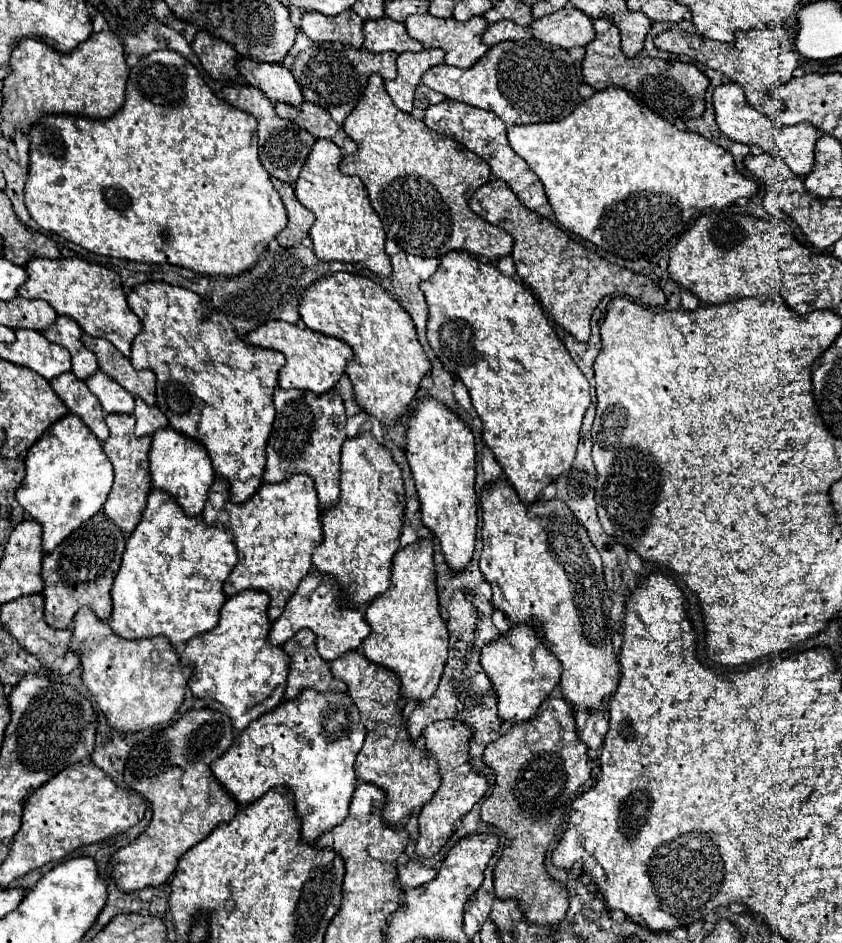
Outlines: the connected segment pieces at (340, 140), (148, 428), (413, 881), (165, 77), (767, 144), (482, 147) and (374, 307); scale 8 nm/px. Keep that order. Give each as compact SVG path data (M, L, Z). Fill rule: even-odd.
M304 102L300 108L292 108L288 104L276 104L276 114L280 118L286 118L286 120L300 124L300 128L310 132L314 138L332 140L344 154L358 152L358 146L346 136L342 126L336 124L332 120L332 116L328 116L328 112L316 104Z
M136 400L136 436L154 436L160 428L168 428L168 418L156 408L146 406L144 400Z
M404 860L398 866L398 884L402 886L402 890L428 884L434 876L436 876L436 870L422 866L420 860Z
M160 50L152 52L130 70L128 88L126 88L126 102L120 112L116 112L108 120L90 120L82 116L44 116L32 130L30 130L30 172L26 182L26 206L30 216L36 220L40 228L46 232L54 232L94 254L104 254L112 258L126 258L134 262L146 264L176 264L188 268L198 274L206 276L238 276L256 264L256 258L266 250L268 242L282 232L284 224L288 224L286 208L280 200L280 194L270 182L270 174L260 164L257 144L257 120L252 114L236 110L224 100L218 100L198 70L182 58L178 52Z
M722 84L714 90L714 110L716 110L716 124L718 128L734 142L760 146L764 152L782 158L796 176L806 176L814 168L814 146L818 140L818 130L812 124L796 124L796 126L780 126L772 122L768 116L756 112L744 98L744 92L738 84Z
M444 100L436 106L428 106L426 108L426 116L424 122L430 130L444 134L448 138L454 138L456 142L460 142L464 148L468 148L470 152L478 154L480 158L484 158L484 162L492 168L492 174L506 182L512 192L516 194L516 198L532 212L538 212L544 204L548 204L542 182L538 180L538 176L528 168L528 164L508 146L508 138L506 138L506 124L488 110L478 110L474 106L468 104L460 104L460 102L452 102L452 100Z
M338 272L316 280L304 292L300 316L310 330L340 338L354 350L354 358L346 366L346 376L354 386L356 404L366 414L378 418L386 428L396 426L414 402L420 380L432 370L418 342L412 318L404 308L380 284L362 276Z

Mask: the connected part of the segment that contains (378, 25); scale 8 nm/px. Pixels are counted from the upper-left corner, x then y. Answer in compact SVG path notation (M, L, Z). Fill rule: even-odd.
M392 18L368 20L364 22L364 48L370 52L420 52L424 46L410 38L406 26L402 22L394 22Z

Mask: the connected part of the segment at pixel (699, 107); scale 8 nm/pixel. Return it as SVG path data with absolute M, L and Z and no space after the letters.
M594 20L596 36L586 46L586 58L582 62L584 84L594 90L606 90L610 86L626 88L652 112L662 116L666 122L678 126L678 122L688 122L702 116L704 94L710 80L694 66L686 62L664 62L656 58L626 58L620 50L620 32L610 20Z

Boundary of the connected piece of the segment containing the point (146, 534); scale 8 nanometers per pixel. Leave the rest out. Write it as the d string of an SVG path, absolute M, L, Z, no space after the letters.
M152 490L142 512L140 524L128 536L126 550L122 556L120 570L112 584L112 616L110 628L124 640L142 640L164 636L170 640L172 648L186 644L196 634L204 634L216 628L220 608L226 602L226 594L222 590L224 580L230 576L232 568L236 566L236 546L228 532L222 526L208 526L204 524L202 516L188 518L182 508L176 504L172 496L162 490Z

